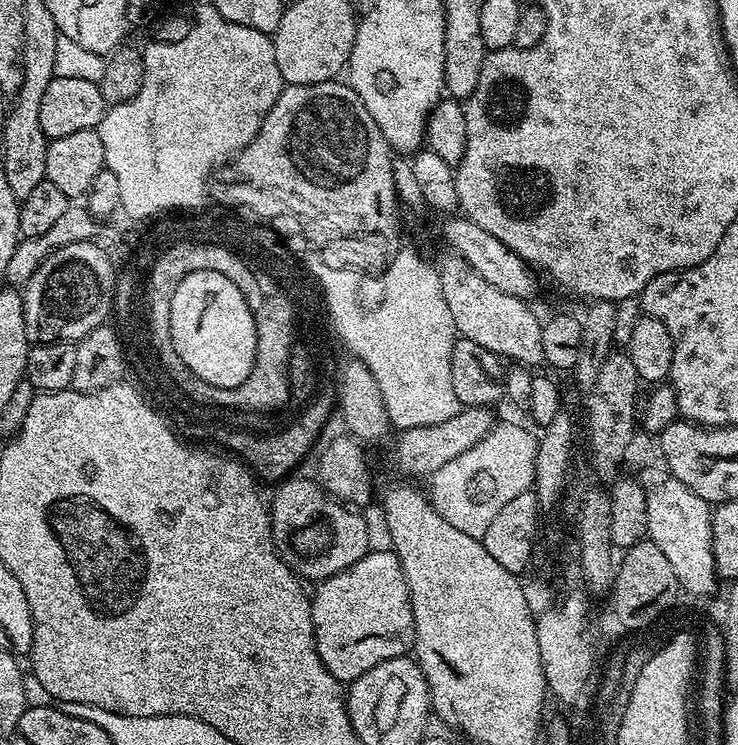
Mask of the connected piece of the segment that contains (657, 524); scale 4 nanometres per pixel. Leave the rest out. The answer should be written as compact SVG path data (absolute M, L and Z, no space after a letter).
M659 467L644 468L638 472L640 484L646 490L647 539L652 540L662 554L666 554L685 593L688 591L692 596L711 597L718 585L712 549L712 508L698 498L694 490L678 482L678 478L674 478L667 467Z

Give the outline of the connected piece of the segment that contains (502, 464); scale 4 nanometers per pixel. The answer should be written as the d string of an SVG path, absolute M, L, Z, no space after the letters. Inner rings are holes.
M497 423L490 430L490 434L482 438L482 442L470 446L470 450L466 450L464 454L458 454L458 458L446 462L442 470L431 476L429 484L432 485L426 488L426 492L433 508L438 510L438 514L442 514L442 518L446 518L446 522L450 522L450 526L462 530L462 534L470 534L470 538L483 540L486 529L489 528L490 522L494 522L498 510L502 510L502 506L506 506L506 502L510 502L516 495L533 487L536 479L537 443L537 437L531 436L522 425Z

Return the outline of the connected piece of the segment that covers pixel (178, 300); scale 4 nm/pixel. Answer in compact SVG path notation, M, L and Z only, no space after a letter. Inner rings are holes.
M214 270L186 274L170 298L170 339L178 358L202 382L236 388L246 380L256 361L256 317L242 290Z

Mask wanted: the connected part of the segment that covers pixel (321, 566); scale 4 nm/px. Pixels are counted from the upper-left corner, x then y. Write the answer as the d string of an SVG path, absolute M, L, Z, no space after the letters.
M315 479L292 480L279 485L276 497L270 500L272 541L289 568L305 581L319 582L354 566L370 551L372 536L359 511L325 492Z

